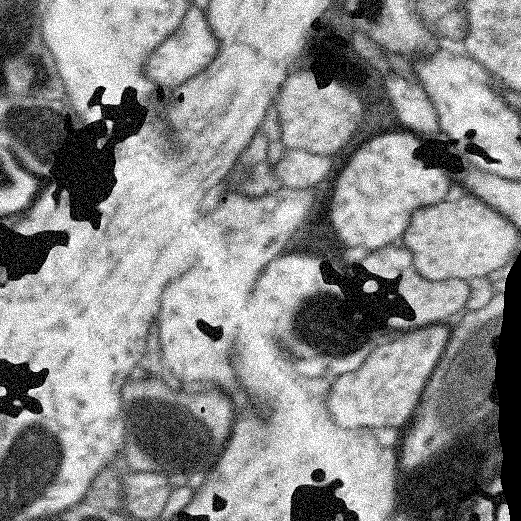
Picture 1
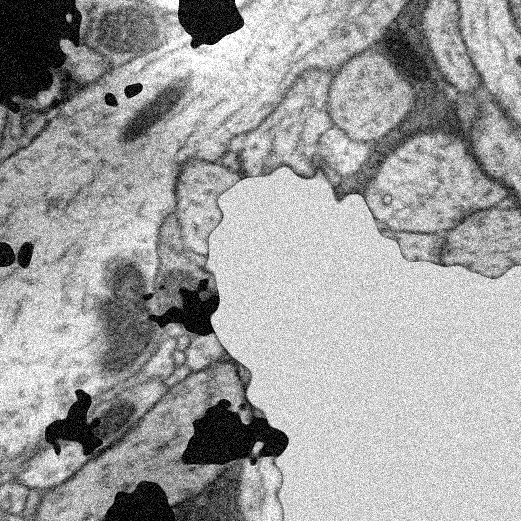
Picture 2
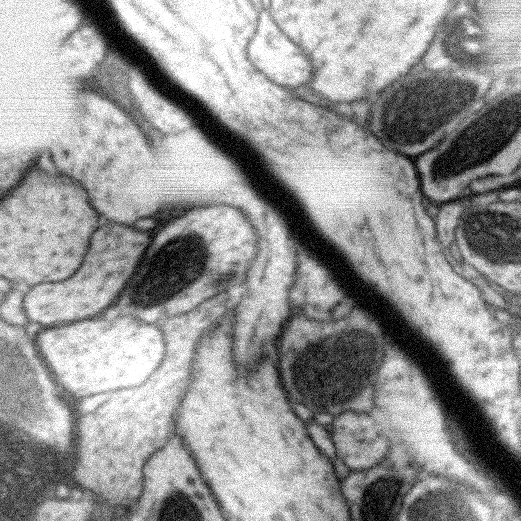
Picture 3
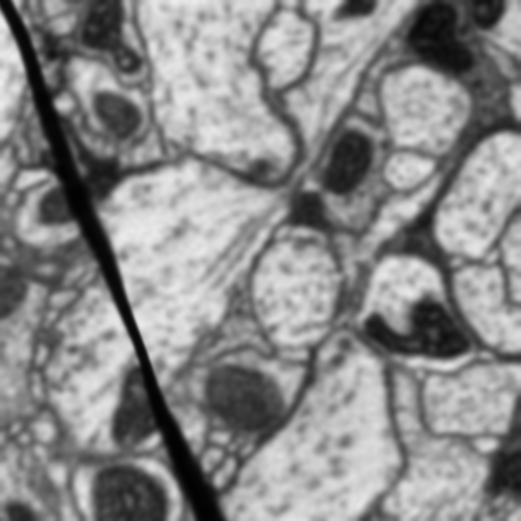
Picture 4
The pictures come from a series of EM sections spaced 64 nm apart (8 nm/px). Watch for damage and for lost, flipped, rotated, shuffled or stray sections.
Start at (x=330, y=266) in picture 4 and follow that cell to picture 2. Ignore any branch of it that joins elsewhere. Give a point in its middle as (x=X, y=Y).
(x=211, y=206)

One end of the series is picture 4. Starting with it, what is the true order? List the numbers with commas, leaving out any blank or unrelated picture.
4, 1, 3, 2

